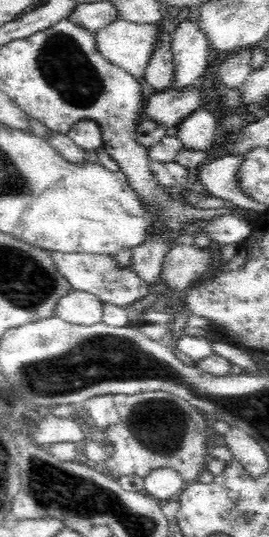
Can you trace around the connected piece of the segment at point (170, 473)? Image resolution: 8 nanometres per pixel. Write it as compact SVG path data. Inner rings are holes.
M169 467L153 469L144 479L144 491L162 503L172 503L189 483Z

